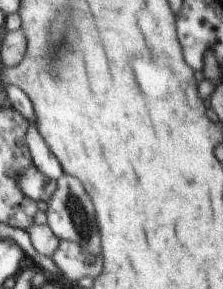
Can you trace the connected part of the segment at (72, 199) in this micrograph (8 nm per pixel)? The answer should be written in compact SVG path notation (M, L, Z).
M66 173L62 174L58 177L56 191L47 201L47 204L47 224L61 240L79 243L91 258L102 254L101 235L96 219L95 207L86 188L82 185L82 181Z

